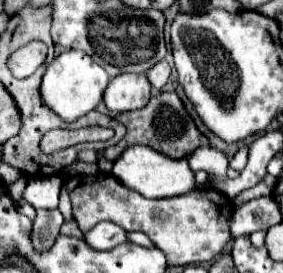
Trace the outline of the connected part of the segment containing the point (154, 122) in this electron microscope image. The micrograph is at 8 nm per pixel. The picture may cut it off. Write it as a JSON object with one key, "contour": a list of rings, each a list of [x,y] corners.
{"contour":[[[157,92],[151,96],[151,100],[145,108],[133,110],[133,112],[123,112],[123,114],[115,116],[115,120],[127,128],[127,134],[119,144],[115,144],[103,152],[97,152],[99,160],[107,158],[107,160],[115,162],[123,154],[123,150],[133,146],[133,144],[149,146],[149,148],[153,148],[169,158],[187,158],[197,148],[209,144],[209,138],[195,126],[193,118],[187,114],[183,102],[179,100],[179,96],[175,92]]]}

